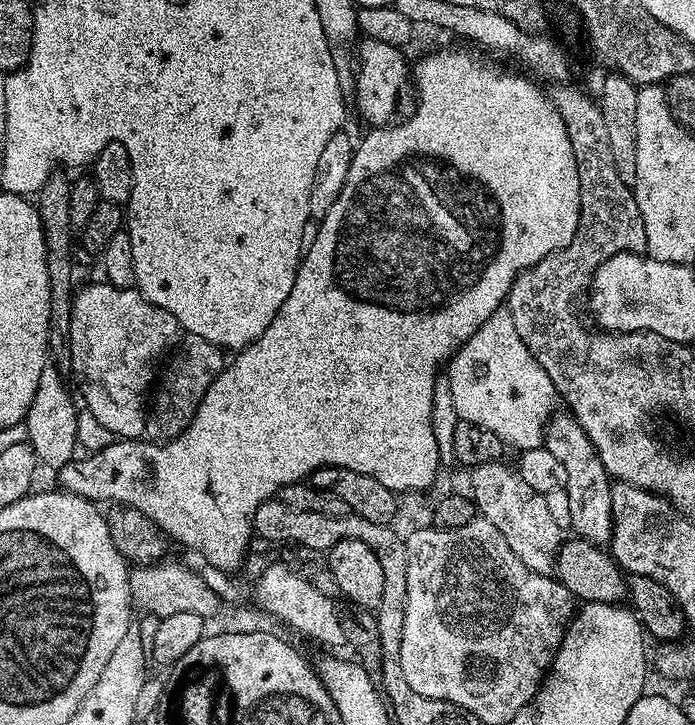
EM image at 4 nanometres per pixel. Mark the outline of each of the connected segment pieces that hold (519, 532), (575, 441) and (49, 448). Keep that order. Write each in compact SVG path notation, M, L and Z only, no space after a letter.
M497 462L471 469L472 502L483 519L498 526L502 538L506 538L510 550L518 554L518 562L522 562L522 566L530 566L530 570L543 576L552 576L556 571L556 555L560 552L562 530L558 522L554 522L550 506L546 506L545 493L530 490L530 486L522 482L519 471L512 469L511 472L506 465Z
M571 414L557 415L549 423L543 447L558 458L566 466L566 486L564 493L570 498L571 531L579 539L589 540L592 544L607 545L612 538L612 485L606 466L602 466L602 458L594 450L590 438L582 430L582 426Z
M47 364L44 366L42 370L42 374L39 375L38 378L38 388L35 390L34 394L34 401L30 404L30 410L27 412L25 416L25 423L24 423L24 430L26 430L28 436L26 436L28 443L31 445L32 449L35 451L35 456L37 458L37 461L44 467L44 465L50 469L52 469L52 472L59 471L59 469L68 464L69 461L71 461L74 457L78 448L77 445L77 418L79 416L78 413L78 406L76 408L69 392L66 390L66 386L64 384L64 380L62 378L63 373L54 365L54 364Z

